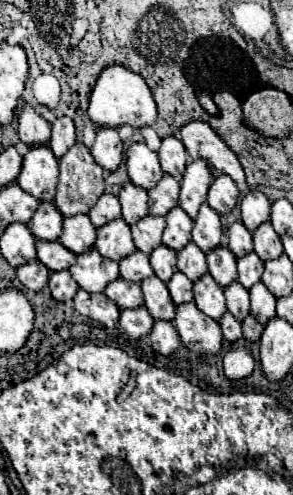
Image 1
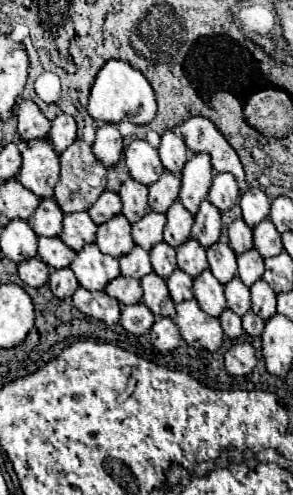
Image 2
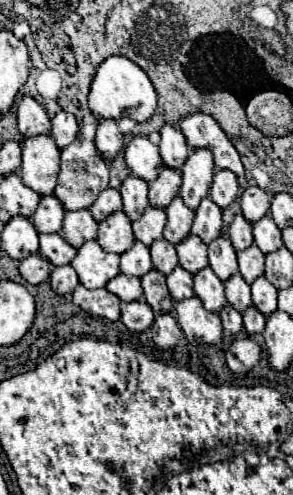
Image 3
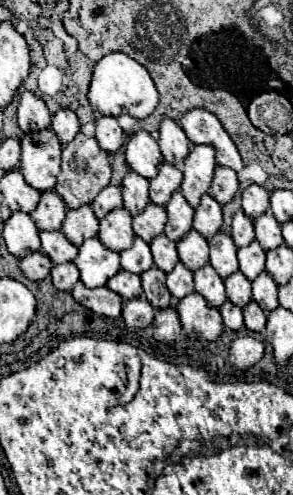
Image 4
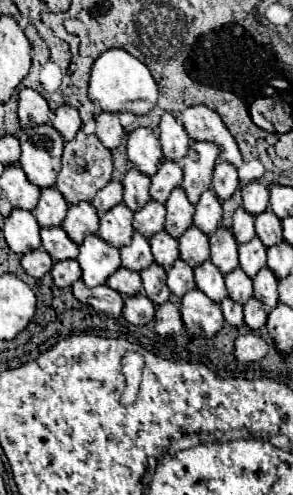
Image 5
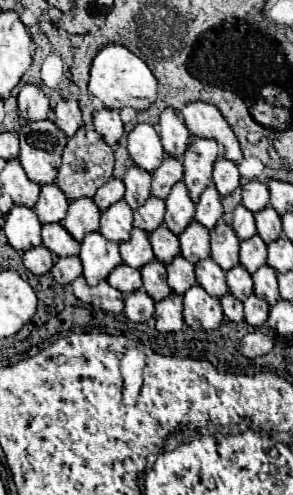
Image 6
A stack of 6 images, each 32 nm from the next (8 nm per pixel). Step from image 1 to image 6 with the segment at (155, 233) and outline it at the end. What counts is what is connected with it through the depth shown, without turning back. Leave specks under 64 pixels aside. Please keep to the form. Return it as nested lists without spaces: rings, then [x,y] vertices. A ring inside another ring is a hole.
[[[150,196],[140,208],[134,210],[134,226],[152,234],[164,222],[164,200]]]

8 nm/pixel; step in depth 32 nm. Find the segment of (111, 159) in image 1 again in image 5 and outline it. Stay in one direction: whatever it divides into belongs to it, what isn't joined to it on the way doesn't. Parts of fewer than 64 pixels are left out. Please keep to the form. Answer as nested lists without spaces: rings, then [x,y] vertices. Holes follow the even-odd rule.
[[[100,112],[96,116],[96,136],[104,144],[104,148],[116,150],[120,146],[120,142],[122,142],[122,136],[124,136],[124,130],[122,130],[122,126],[118,122],[118,116]]]

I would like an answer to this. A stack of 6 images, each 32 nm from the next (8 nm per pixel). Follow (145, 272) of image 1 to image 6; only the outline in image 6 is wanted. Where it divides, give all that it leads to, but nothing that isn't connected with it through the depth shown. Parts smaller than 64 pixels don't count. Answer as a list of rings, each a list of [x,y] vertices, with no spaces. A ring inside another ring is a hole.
[[[134,228],[130,240],[120,244],[120,254],[122,254],[124,264],[128,264],[130,268],[138,268],[138,270],[144,264],[148,264],[148,260],[154,260],[148,234],[140,228]]]

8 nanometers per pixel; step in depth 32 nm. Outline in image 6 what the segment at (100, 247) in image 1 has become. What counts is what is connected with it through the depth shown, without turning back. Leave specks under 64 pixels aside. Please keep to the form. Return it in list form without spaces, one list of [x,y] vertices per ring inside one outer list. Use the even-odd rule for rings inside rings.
[[[124,200],[112,204],[106,212],[102,212],[100,234],[106,240],[122,244],[124,240],[128,240],[130,232],[132,232],[132,208]]]

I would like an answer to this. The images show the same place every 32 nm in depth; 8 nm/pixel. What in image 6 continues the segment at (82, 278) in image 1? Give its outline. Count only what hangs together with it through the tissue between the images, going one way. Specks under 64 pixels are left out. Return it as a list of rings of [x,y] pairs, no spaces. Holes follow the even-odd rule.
[[[90,232],[82,240],[82,250],[78,254],[82,262],[82,276],[86,278],[88,286],[96,286],[100,280],[106,280],[122,260],[118,246],[110,240],[106,240],[100,232]]]

